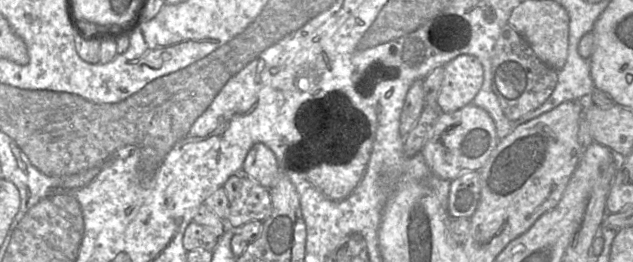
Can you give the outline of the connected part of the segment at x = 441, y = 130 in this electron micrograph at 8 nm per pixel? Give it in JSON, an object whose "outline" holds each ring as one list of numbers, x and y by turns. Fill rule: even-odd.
{"outline":[[470,103,454,112,440,112,421,153,432,173,452,181,466,172,479,172,499,142,495,123,489,113]]}

